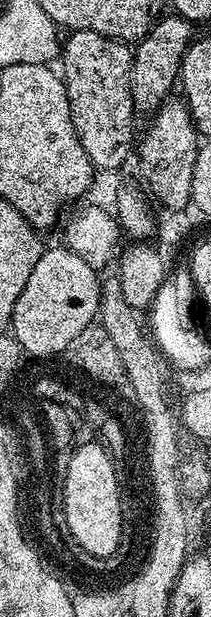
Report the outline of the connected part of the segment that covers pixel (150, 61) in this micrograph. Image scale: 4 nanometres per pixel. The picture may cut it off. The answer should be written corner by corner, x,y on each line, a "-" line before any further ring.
180,16
169,17
158,18
148,34
136,43
133,50
131,96
133,97
133,109
138,115
152,115
174,93
181,73
181,61
190,42
195,38
194,23

